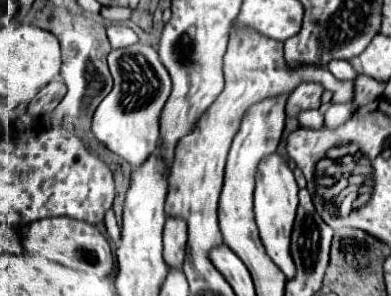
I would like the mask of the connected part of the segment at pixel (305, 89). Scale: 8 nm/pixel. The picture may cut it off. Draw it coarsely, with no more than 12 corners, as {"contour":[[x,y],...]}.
{"contour":[[302,82],[286,104],[288,116],[320,108],[324,86]]}

